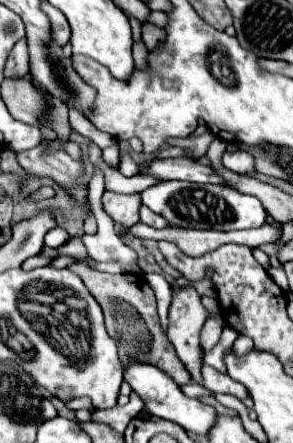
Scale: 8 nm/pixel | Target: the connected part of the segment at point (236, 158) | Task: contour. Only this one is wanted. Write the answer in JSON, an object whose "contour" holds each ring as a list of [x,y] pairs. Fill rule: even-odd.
{"contour":[[[238,150],[238,152],[224,152],[222,154],[222,162],[224,162],[224,168],[236,172],[236,174],[248,174],[248,172],[254,172],[254,162],[252,162],[252,156],[244,150]]]}

